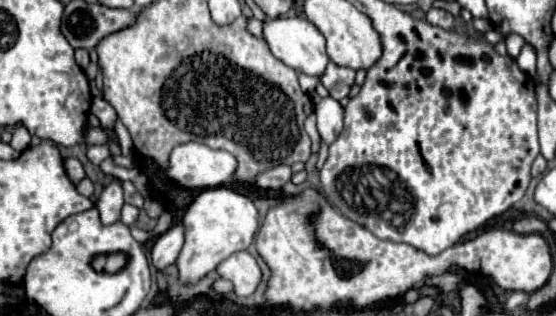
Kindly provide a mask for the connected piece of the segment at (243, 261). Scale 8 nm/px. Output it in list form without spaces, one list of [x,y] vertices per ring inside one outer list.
[[[238,251],[238,253],[230,255],[228,259],[224,259],[216,267],[216,273],[222,279],[228,279],[234,283],[234,293],[238,297],[252,295],[262,277],[256,259],[248,251]]]

